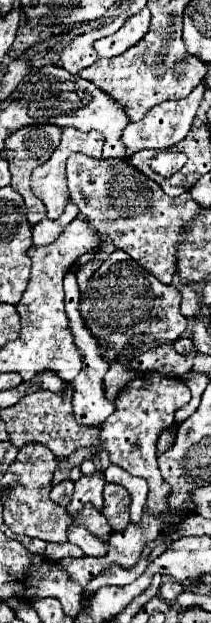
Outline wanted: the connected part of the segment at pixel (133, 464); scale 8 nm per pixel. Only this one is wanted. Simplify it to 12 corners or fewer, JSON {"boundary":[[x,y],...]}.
{"boundary":[[134,377],[102,423],[110,461],[148,481],[146,509],[170,487],[158,435],[190,401],[178,377]]}

